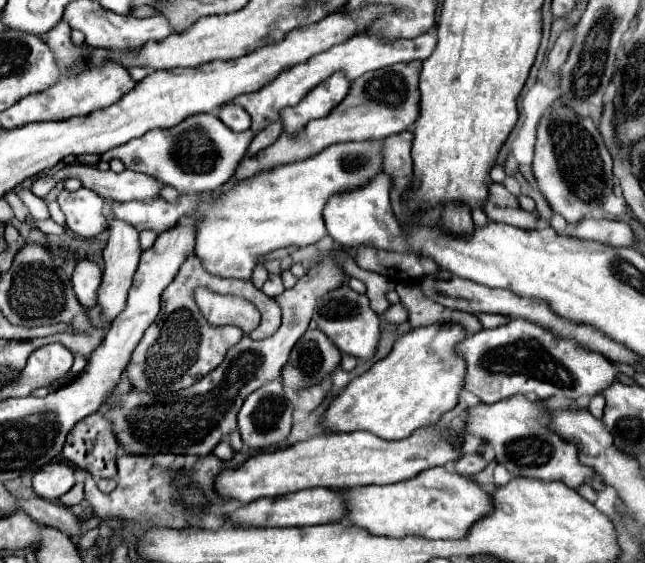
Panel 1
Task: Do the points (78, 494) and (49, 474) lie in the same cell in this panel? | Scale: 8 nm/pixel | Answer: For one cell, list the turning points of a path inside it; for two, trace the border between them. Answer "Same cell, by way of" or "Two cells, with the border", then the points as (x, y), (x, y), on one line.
Two cells, with the border (58, 502), (60, 500), (60, 497), (68, 493), (68, 491), (70, 491), (70, 489), (72, 489), (72, 487), (74, 487), (74, 485), (79, 480)

